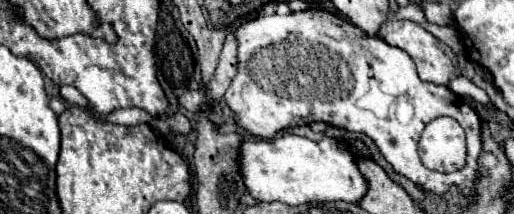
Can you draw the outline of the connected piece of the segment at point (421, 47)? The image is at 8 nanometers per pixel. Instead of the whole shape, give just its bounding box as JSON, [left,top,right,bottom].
[380,20,460,84]

